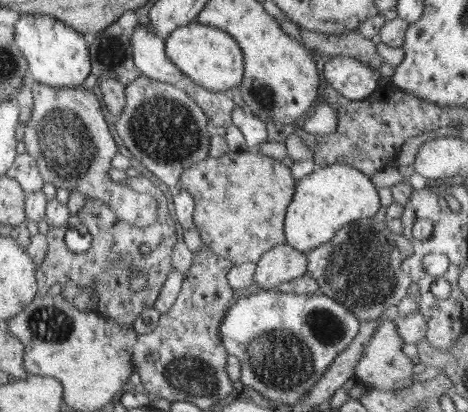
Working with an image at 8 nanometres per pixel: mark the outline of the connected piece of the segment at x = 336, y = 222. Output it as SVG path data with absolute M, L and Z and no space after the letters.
M340 164L316 167L312 173L296 182L284 220L285 243L308 254L315 247L329 242L346 224L374 217L379 208L378 188L363 172Z

